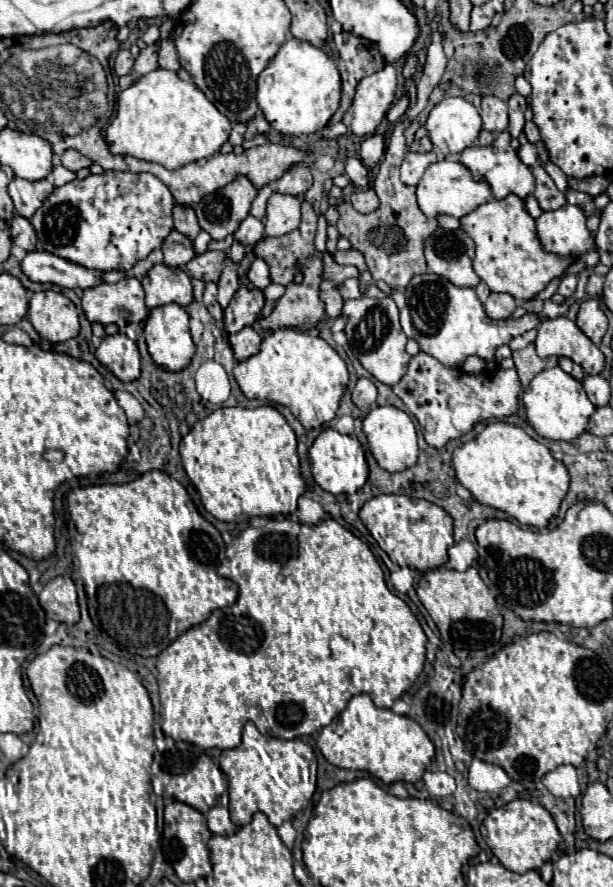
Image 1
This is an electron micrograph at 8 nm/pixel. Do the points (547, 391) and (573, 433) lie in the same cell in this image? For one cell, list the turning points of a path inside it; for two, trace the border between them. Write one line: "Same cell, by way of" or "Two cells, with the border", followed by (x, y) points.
Same cell, by way of (552, 416)

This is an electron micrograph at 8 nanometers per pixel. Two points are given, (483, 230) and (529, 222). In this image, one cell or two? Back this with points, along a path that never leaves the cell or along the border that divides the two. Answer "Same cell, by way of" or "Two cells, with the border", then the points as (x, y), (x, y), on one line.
Same cell, by way of (491, 224), (510, 223)

